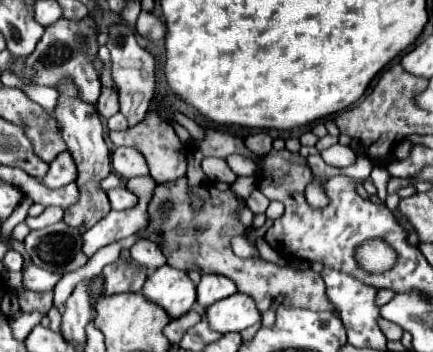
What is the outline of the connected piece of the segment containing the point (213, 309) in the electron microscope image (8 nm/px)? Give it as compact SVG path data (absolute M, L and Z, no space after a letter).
M236 292L230 298L222 298L208 306L206 318L214 330L226 334L242 332L244 328L260 322L260 312L250 296Z

